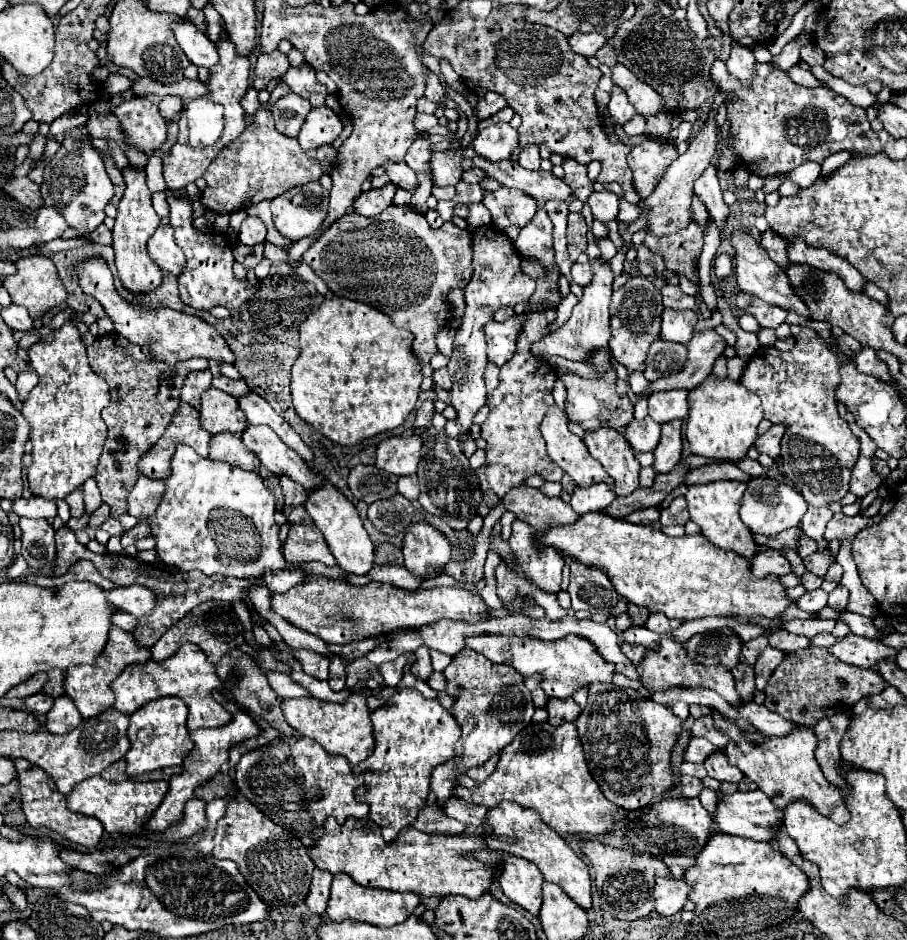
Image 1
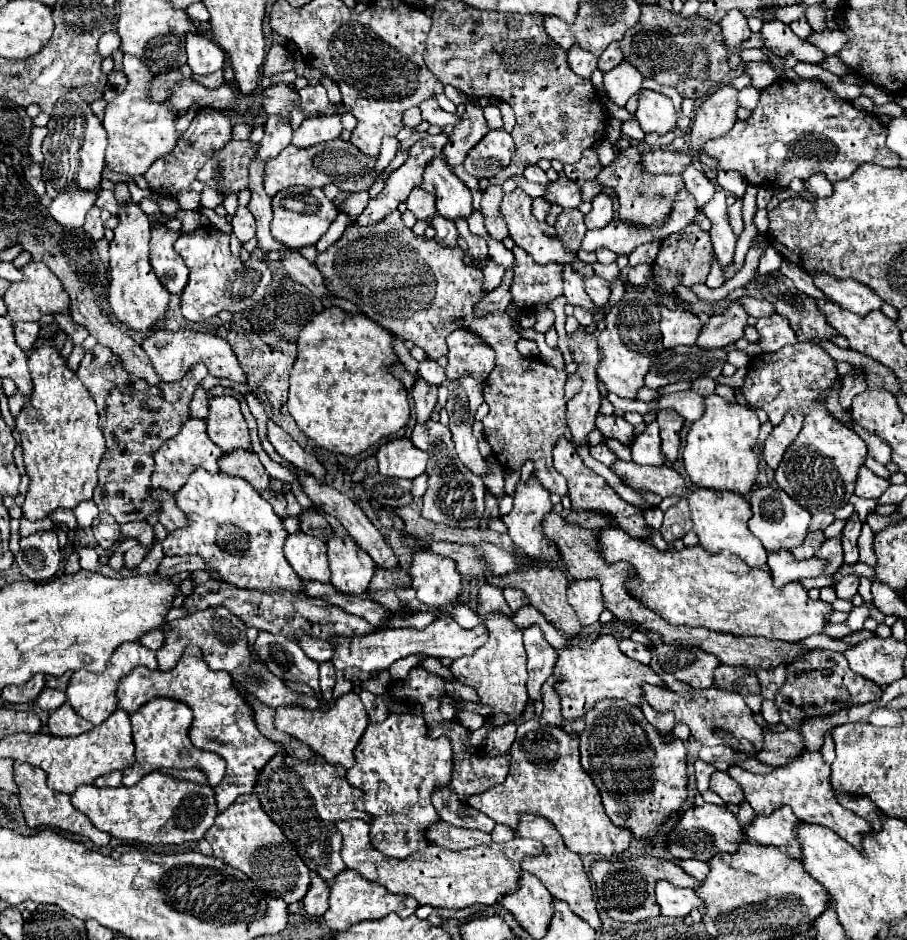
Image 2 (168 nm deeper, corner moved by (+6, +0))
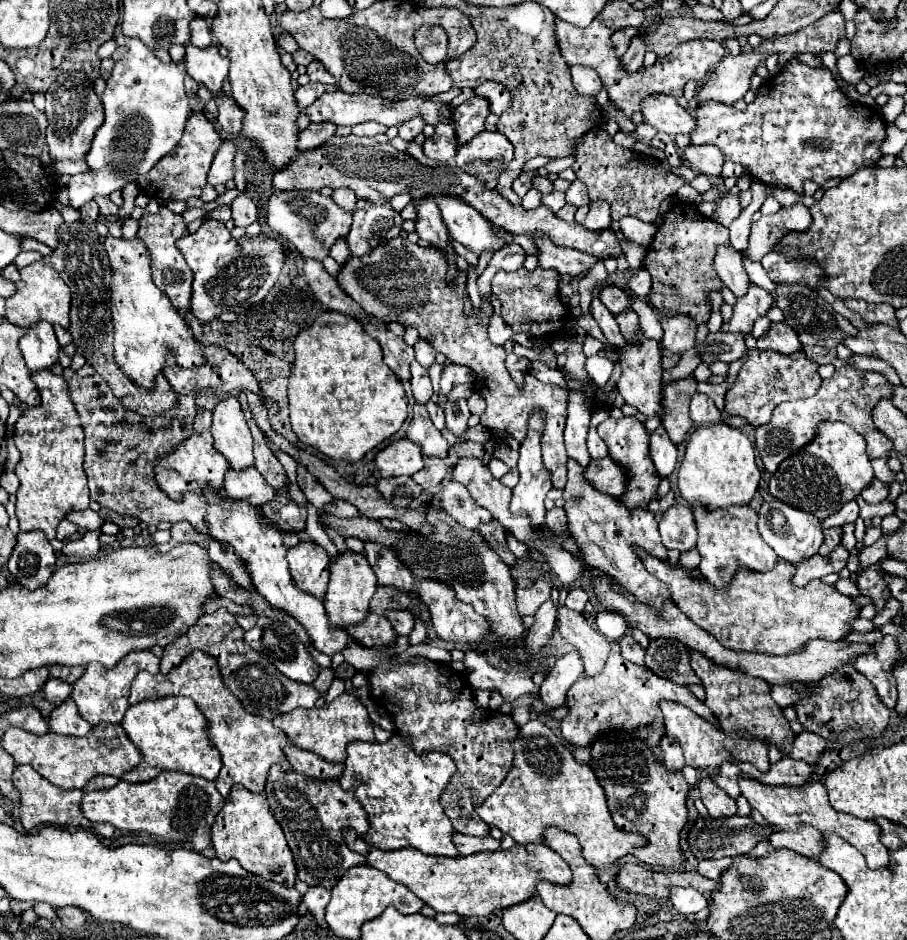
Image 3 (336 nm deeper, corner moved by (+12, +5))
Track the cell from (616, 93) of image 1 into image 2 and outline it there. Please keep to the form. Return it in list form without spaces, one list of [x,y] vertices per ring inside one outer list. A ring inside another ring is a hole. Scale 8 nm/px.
[[[622,62],[604,74],[604,88],[606,88],[608,98],[614,104],[624,106],[628,102],[628,98],[640,90],[642,80],[644,80],[644,76],[636,68]]]

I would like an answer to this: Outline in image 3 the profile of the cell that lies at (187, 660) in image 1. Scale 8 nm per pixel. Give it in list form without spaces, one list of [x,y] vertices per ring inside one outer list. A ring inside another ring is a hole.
[[[194,651],[192,655],[188,655],[188,659],[184,659],[184,663],[180,663],[176,669],[172,669],[166,675],[162,675],[162,673],[150,675],[146,671],[140,671],[136,675],[136,679],[132,681],[130,705],[140,703],[144,699],[170,697],[170,695],[184,695],[184,697],[194,699],[194,703],[206,715],[210,739],[216,745],[216,749],[222,753],[224,771],[220,771],[218,779],[216,779],[216,789],[224,797],[230,795],[230,787],[234,783],[244,785],[252,793],[264,791],[268,771],[274,763],[282,765],[284,769],[292,769],[292,765],[288,763],[288,759],[282,751],[282,747],[288,745],[288,737],[280,729],[276,729],[272,725],[272,721],[260,719],[256,715],[248,715],[244,711],[244,707],[240,705],[236,695],[232,695],[232,691],[228,691],[228,687],[224,687],[222,675],[218,671],[218,663],[210,655],[206,655],[202,651]]]

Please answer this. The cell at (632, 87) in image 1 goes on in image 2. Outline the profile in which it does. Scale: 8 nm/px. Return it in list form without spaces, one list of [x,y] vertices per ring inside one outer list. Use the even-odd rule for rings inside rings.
[[[642,90],[638,94],[638,112],[636,120],[644,132],[666,134],[676,130],[676,114],[672,100],[654,90]]]

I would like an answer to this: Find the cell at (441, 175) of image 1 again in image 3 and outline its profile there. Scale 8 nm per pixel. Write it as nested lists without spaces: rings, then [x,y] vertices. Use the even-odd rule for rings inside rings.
[[[474,95],[468,101],[464,101],[462,105],[458,105],[454,109],[454,115],[456,115],[454,129],[460,139],[460,145],[468,143],[470,139],[474,139],[478,133],[482,133],[486,129],[484,123],[486,123],[486,117],[490,115],[490,101]]]

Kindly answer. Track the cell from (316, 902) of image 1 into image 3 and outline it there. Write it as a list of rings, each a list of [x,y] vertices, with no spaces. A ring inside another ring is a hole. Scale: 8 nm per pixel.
[[[312,887],[304,895],[304,905],[314,915],[314,919],[324,919],[324,909],[330,901],[330,891],[324,891],[322,887]]]

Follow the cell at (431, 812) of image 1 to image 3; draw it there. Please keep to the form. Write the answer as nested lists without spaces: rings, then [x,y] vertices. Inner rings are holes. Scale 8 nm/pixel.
[[[454,833],[452,837],[456,849],[460,851],[460,855],[472,855],[472,853],[480,853],[480,851],[498,851],[500,849],[500,841],[492,839],[492,837],[466,837],[460,833]]]

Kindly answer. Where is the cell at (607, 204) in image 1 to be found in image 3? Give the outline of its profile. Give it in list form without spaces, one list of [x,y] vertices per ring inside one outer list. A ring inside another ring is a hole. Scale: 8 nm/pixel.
[[[592,201],[590,203],[590,213],[584,219],[584,227],[590,231],[604,231],[610,229],[612,217],[610,217],[610,207],[604,201]]]

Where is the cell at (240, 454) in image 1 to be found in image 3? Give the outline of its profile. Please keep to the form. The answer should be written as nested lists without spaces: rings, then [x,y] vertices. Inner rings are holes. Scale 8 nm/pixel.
[[[250,467],[248,471],[228,471],[224,481],[224,491],[230,499],[246,499],[252,507],[260,507],[274,499],[274,489],[264,481],[264,477]]]

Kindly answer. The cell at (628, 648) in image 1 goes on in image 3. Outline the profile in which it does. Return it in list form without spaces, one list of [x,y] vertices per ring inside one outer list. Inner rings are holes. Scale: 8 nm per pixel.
[[[626,633],[626,635],[618,641],[618,645],[620,645],[620,649],[622,649],[622,655],[624,655],[628,661],[632,661],[632,663],[636,663],[636,665],[644,665],[644,655],[646,655],[646,651],[634,641],[634,637],[632,637],[630,633]]]

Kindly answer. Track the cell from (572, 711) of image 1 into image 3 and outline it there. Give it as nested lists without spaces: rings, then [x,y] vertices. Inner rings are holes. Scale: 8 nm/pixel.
[[[576,649],[558,659],[540,687],[540,697],[544,697],[544,703],[548,703],[548,707],[564,703],[568,689],[582,673],[584,673],[584,663]]]

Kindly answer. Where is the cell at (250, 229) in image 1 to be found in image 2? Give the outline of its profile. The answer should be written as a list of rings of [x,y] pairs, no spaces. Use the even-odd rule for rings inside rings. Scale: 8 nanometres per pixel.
[[[238,206],[236,214],[232,216],[232,228],[234,228],[234,234],[236,238],[246,244],[250,238],[254,238],[256,234],[256,222],[254,222],[254,216],[248,208],[242,208]]]

